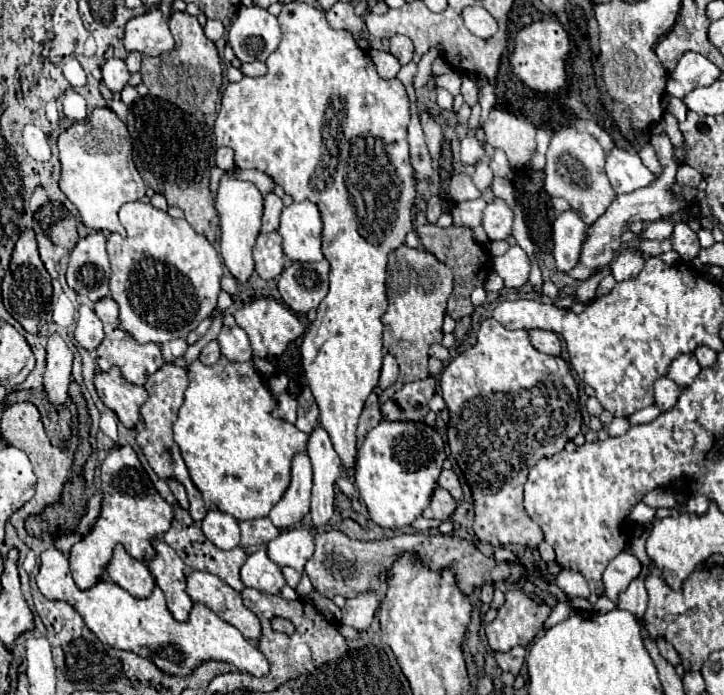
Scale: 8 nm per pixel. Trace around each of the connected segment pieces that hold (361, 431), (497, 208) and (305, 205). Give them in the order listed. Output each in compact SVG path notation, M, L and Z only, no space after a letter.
M370 394L370 396L366 398L364 410L362 410L360 420L358 420L358 430L356 430L356 440L358 440L358 444L362 444L362 440L364 440L364 436L368 434L368 430L372 430L380 420L382 420L382 414L380 414L378 396L376 396L376 394Z
M494 198L484 208L482 226L490 240L506 240L512 234L512 210L502 198Z
M304 200L284 208L278 232L284 240L284 254L290 260L316 262L324 258L320 250L322 220L314 202Z

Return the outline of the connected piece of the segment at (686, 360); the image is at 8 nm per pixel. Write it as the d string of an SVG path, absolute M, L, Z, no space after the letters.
M680 354L678 358L672 360L668 368L668 378L674 380L680 388L686 388L694 382L694 378L700 372L698 360L694 360L694 354Z

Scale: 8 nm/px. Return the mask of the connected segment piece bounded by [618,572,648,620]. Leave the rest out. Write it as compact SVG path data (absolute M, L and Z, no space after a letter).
M640 572L630 582L630 586L624 592L620 592L618 608L626 608L628 612L632 612L640 620L646 610L646 604L648 604L648 592L644 588L644 572Z

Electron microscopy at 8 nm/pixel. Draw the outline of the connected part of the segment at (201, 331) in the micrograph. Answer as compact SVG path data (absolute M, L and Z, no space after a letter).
M208 316L208 318L204 318L200 324L198 324L198 328L196 330L192 330L190 334L188 334L188 338L186 338L186 342L188 344L194 344L198 338L202 338L206 332L208 332L208 328L210 328L210 324L212 324L212 316Z

